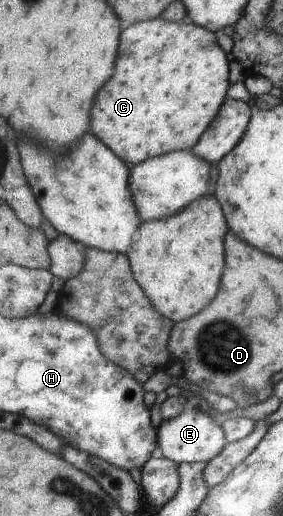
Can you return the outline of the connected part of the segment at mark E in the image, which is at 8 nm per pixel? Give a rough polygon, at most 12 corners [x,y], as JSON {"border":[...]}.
{"border":[[186,407],[156,427],[157,455],[207,463],[226,444],[209,414]]}

